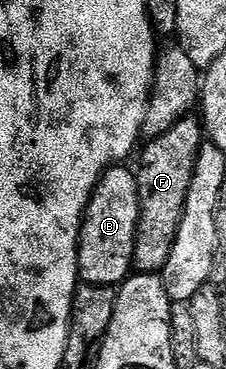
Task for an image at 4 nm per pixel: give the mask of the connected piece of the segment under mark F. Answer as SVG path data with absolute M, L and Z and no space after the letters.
M197 118L181 119L168 133L149 140L141 148L137 156L138 196L140 197L140 217L138 232L134 242L134 266L138 273L161 273L168 257L172 253L172 245L176 241L176 233L180 229L180 221L184 213L184 205L188 197L188 185L192 185L194 162L204 142L204 127Z

